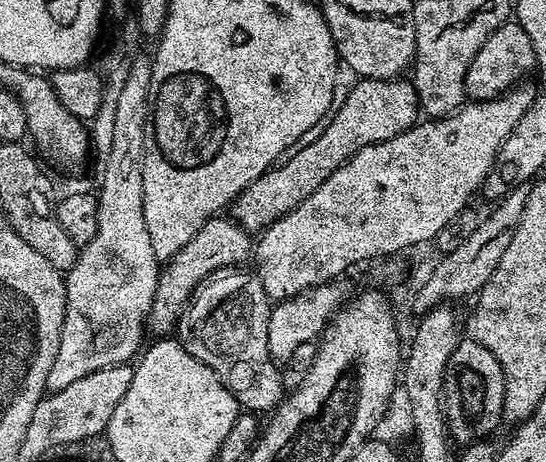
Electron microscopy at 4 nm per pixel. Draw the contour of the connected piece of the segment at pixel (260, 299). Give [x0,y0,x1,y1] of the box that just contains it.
[176,266,284,413]

